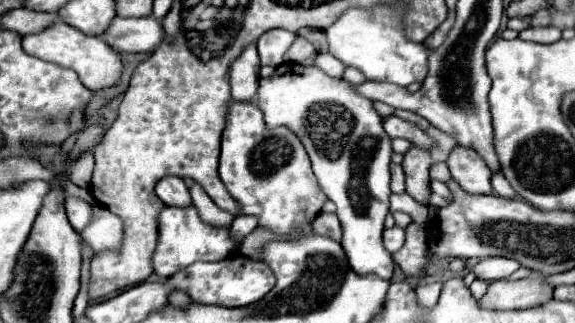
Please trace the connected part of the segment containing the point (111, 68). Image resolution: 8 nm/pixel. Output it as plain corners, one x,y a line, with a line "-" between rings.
57,21
55,25
51,25
51,29
45,29
39,35
25,35
23,49
33,57
39,57
43,61
55,63
65,69
73,69
79,75
81,83
87,85
87,89
91,91
115,87
121,81
121,73
123,73
121,53
109,47
101,37
87,37
85,33
79,33
79,29
63,21

